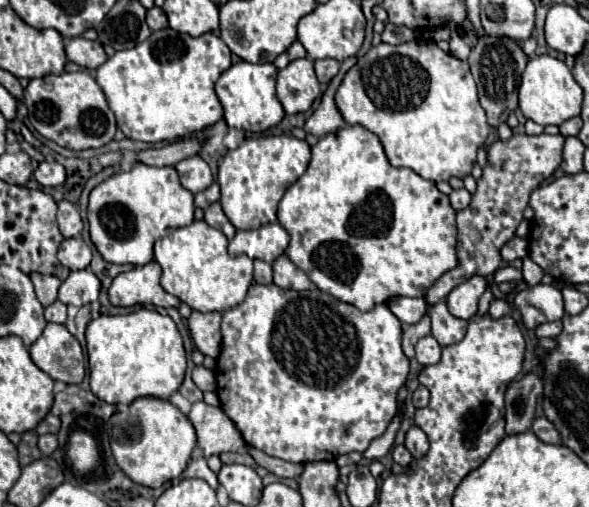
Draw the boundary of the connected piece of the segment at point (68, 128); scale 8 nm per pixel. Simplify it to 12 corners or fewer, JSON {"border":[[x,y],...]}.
{"border":[[86,72],[34,78],[30,124],[70,148],[114,140],[116,120]]}

